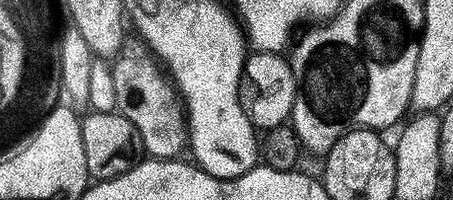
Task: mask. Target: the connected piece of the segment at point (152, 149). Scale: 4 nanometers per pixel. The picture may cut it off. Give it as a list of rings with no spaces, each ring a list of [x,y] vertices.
[[[143,42],[125,43],[111,61],[116,107],[136,128],[143,151],[158,160],[179,157],[188,144],[188,121],[175,84]]]

